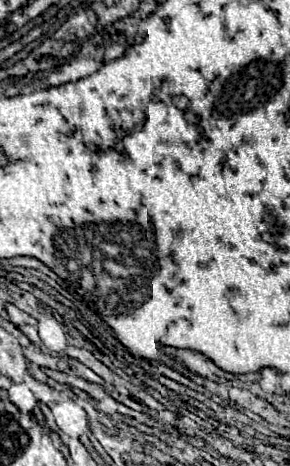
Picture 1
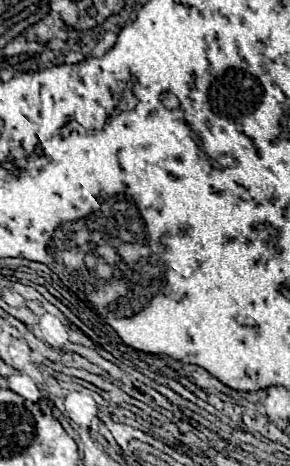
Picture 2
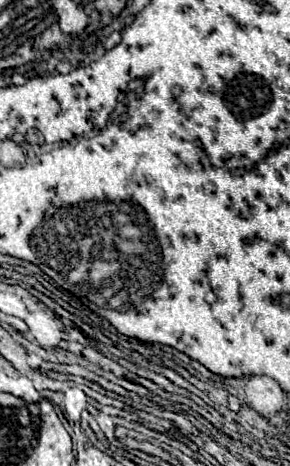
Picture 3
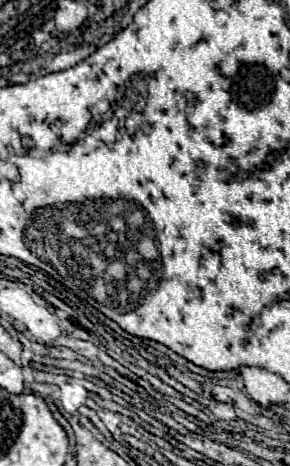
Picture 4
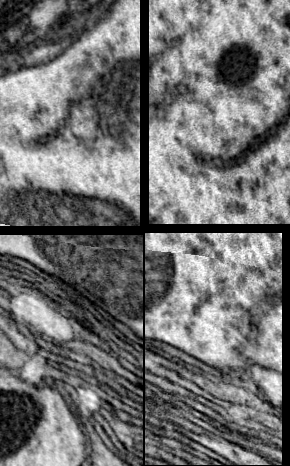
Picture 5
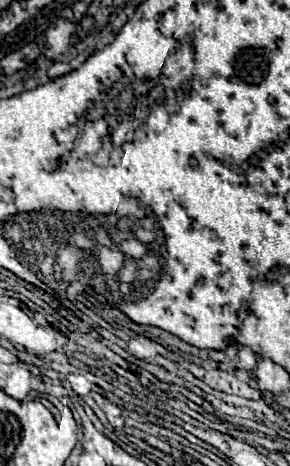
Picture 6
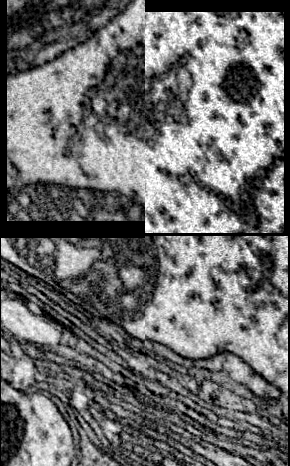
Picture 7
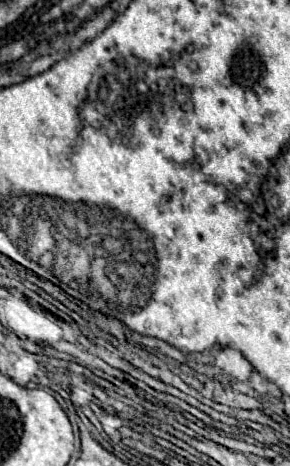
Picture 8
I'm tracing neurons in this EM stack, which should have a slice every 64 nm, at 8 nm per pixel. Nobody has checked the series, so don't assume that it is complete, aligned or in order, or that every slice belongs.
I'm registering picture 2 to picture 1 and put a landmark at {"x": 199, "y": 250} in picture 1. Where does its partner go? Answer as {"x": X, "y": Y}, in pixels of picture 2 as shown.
{"x": 190, "y": 250}

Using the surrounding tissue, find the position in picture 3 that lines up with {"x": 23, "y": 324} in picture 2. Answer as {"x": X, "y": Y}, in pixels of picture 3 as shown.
{"x": 15, "y": 327}

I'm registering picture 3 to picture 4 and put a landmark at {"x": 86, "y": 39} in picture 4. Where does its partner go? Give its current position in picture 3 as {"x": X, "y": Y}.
{"x": 84, "y": 45}

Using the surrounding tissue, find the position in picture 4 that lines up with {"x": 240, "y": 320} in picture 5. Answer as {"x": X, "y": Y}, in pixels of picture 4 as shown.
{"x": 232, "y": 319}

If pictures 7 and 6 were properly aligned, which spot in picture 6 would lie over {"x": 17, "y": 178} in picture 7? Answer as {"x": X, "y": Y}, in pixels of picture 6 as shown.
{"x": 8, "y": 202}

